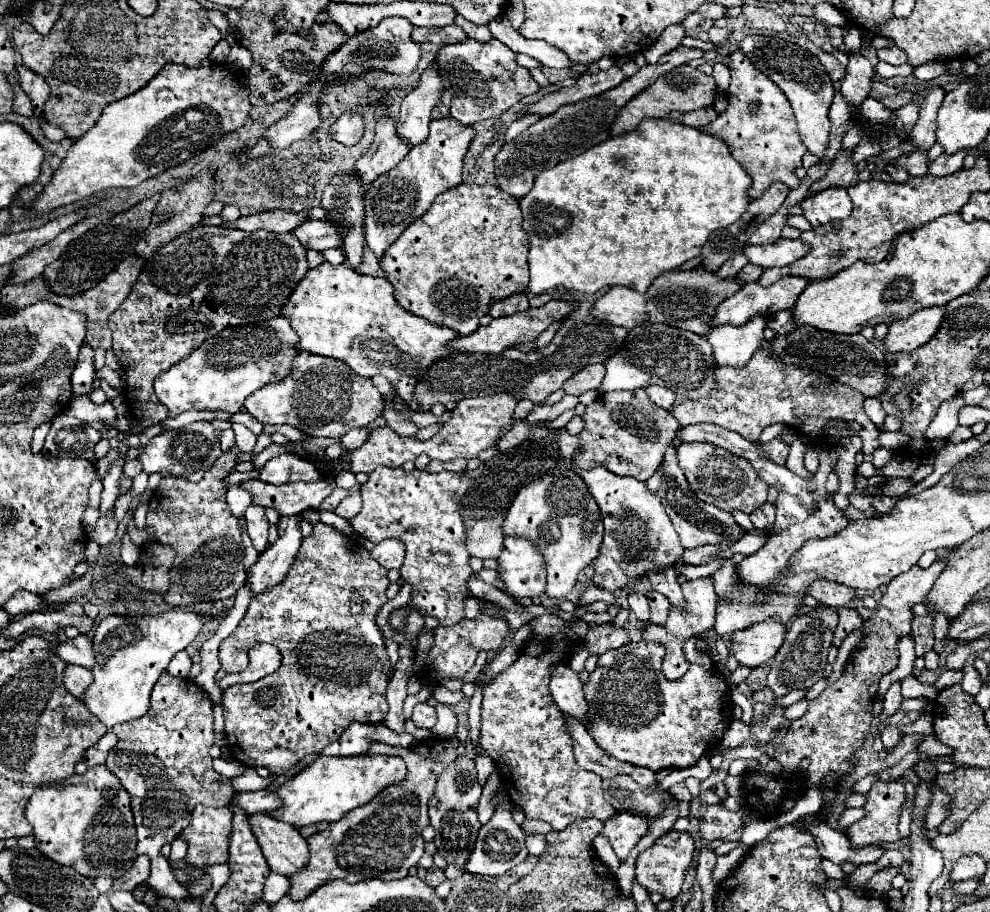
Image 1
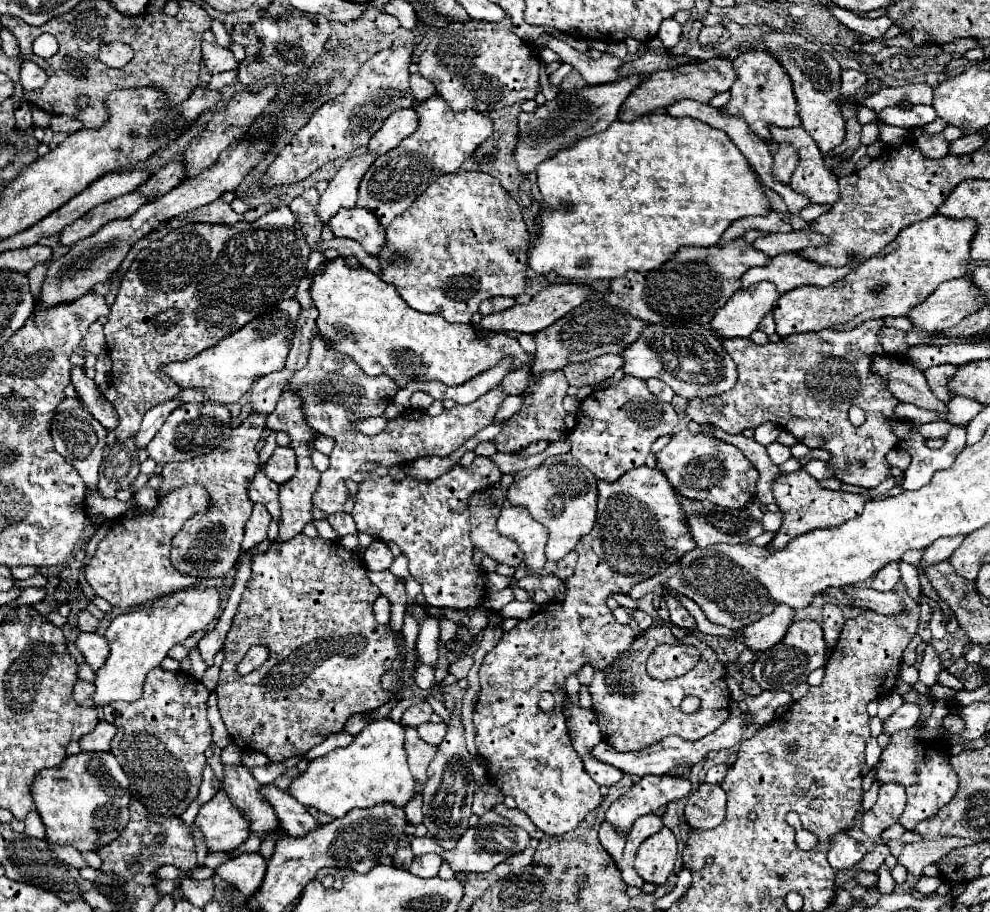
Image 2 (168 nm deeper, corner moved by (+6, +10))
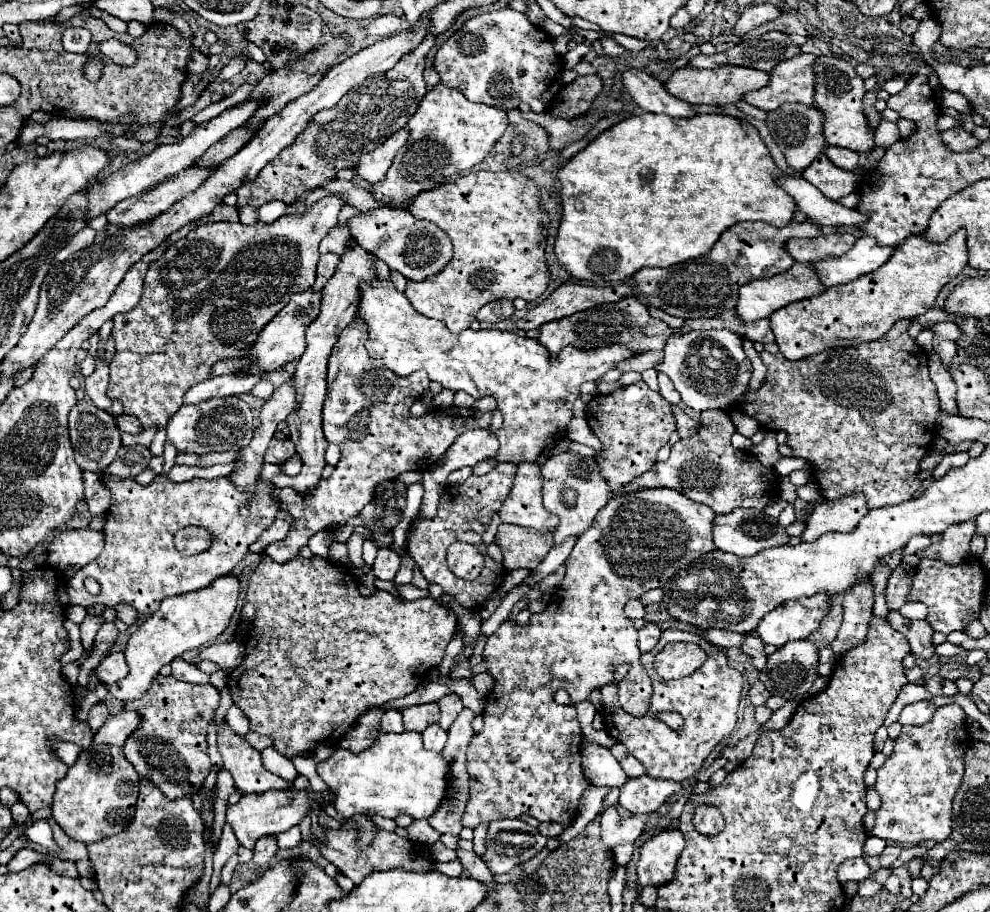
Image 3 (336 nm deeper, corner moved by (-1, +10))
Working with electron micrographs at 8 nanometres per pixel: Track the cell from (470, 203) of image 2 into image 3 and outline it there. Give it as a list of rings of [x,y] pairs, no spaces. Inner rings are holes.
[[[470,173],[448,185],[424,191],[408,209],[416,219],[428,219],[442,227],[452,243],[454,257],[446,269],[426,281],[408,281],[406,297],[426,317],[444,321],[452,333],[470,327],[482,305],[496,299],[516,297],[532,303],[550,283],[546,263],[548,213],[540,205],[538,185],[518,173]]]

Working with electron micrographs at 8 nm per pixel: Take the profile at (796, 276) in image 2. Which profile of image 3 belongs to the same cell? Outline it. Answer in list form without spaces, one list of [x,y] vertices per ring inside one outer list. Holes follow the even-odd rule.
[[[862,237],[854,243],[854,247],[846,255],[828,257],[814,265],[820,281],[826,287],[832,287],[876,271],[890,259],[892,253],[894,253],[894,247],[888,247],[888,245],[882,247],[874,241],[874,237]]]

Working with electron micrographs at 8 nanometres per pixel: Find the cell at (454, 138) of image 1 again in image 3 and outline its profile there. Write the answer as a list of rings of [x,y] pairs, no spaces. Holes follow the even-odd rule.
[[[442,83],[434,85],[420,101],[418,111],[410,117],[406,125],[410,137],[388,169],[386,181],[372,185],[374,199],[398,205],[404,199],[434,189],[442,179],[448,179],[454,173],[472,169],[490,153],[506,127],[508,117],[504,111],[484,103],[472,103],[456,89]]]

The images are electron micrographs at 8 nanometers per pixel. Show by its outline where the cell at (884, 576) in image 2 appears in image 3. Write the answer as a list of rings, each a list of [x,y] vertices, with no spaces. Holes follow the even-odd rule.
[[[916,535],[916,537],[912,537],[910,541],[908,541],[908,545],[906,545],[906,549],[904,549],[904,553],[902,555],[908,555],[908,553],[916,553],[918,549],[922,549],[924,547],[924,543],[930,543],[932,539],[928,537],[928,535]]]

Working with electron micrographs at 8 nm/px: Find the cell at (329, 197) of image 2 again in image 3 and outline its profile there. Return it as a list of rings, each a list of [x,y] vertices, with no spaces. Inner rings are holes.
[[[326,197],[326,199],[318,201],[312,209],[308,209],[300,217],[284,215],[284,217],[280,217],[272,225],[266,225],[266,223],[242,225],[242,223],[226,223],[226,221],[222,221],[222,223],[204,223],[204,225],[198,225],[194,231],[190,231],[184,239],[178,239],[176,243],[172,243],[170,249],[158,261],[150,263],[148,273],[146,273],[146,281],[144,281],[144,293],[142,293],[142,299],[140,299],[138,307],[134,307],[128,313],[122,313],[122,315],[116,315],[114,317],[112,337],[114,337],[116,353],[114,353],[112,363],[110,363],[110,385],[106,389],[106,395],[110,399],[118,399],[124,405],[124,413],[126,415],[136,415],[140,419],[140,423],[144,425],[144,429],[148,429],[152,425],[158,425],[160,429],[166,427],[168,419],[182,407],[184,393],[190,387],[194,387],[196,383],[206,381],[212,375],[212,365],[216,361],[248,355],[250,345],[254,345],[254,341],[258,339],[258,333],[262,331],[262,327],[272,321],[272,317],[286,305],[286,301],[290,301],[290,297],[294,293],[306,291],[306,289],[310,289],[314,285],[314,279],[316,279],[316,263],[318,263],[318,257],[320,257],[318,245],[324,239],[324,235],[336,225],[338,213],[340,213],[342,207],[344,205],[342,205],[342,201],[338,197]]]

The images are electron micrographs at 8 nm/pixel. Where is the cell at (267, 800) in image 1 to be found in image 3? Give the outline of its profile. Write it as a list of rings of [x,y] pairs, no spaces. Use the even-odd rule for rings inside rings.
[[[338,829],[338,831],[326,831],[326,841],[320,843],[316,839],[312,839],[322,855],[340,869],[340,873],[344,873],[346,877],[350,877],[354,881],[354,885],[358,887],[364,877],[368,877],[370,873],[374,871],[388,871],[388,869],[404,869],[404,871],[432,871],[434,869],[434,859],[430,855],[430,847],[428,845],[420,845],[420,843],[414,843],[410,839],[402,839],[398,837],[396,833],[390,833],[390,831],[384,831],[384,829],[378,829],[376,831],[376,837],[372,841],[370,847],[364,847],[360,849],[356,843],[358,843],[358,829]]]

